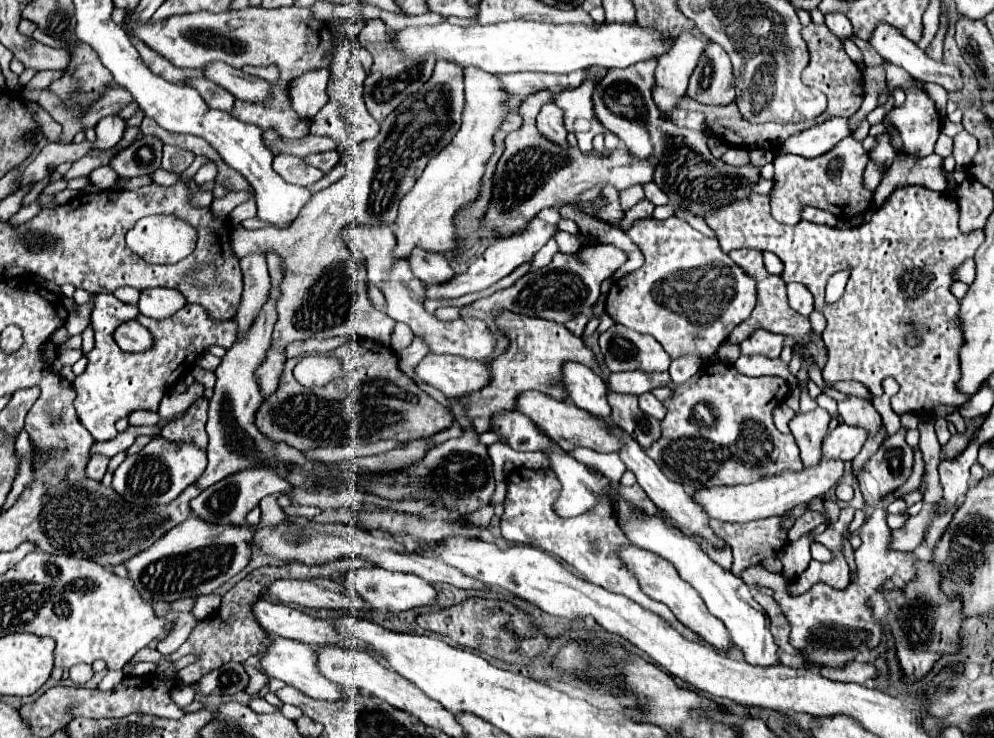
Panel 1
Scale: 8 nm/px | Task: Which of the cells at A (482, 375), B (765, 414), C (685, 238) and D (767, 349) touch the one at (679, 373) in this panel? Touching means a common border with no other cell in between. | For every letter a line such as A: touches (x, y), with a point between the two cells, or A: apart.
A: apart
B: touches (689, 378)
C: touches (688, 355)
D: apart

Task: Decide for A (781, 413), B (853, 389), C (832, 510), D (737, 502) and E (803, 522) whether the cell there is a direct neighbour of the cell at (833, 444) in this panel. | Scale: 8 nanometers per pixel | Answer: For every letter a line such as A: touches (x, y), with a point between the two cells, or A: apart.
A: apart
B: apart
C: apart
D: touches (834, 459)
E: apart

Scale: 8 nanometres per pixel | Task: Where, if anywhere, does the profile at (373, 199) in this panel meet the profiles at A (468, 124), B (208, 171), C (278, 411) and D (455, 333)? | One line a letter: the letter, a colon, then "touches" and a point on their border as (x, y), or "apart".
A: touches (436, 153)
B: apart
C: touches (278, 381)
D: touches (351, 251)

